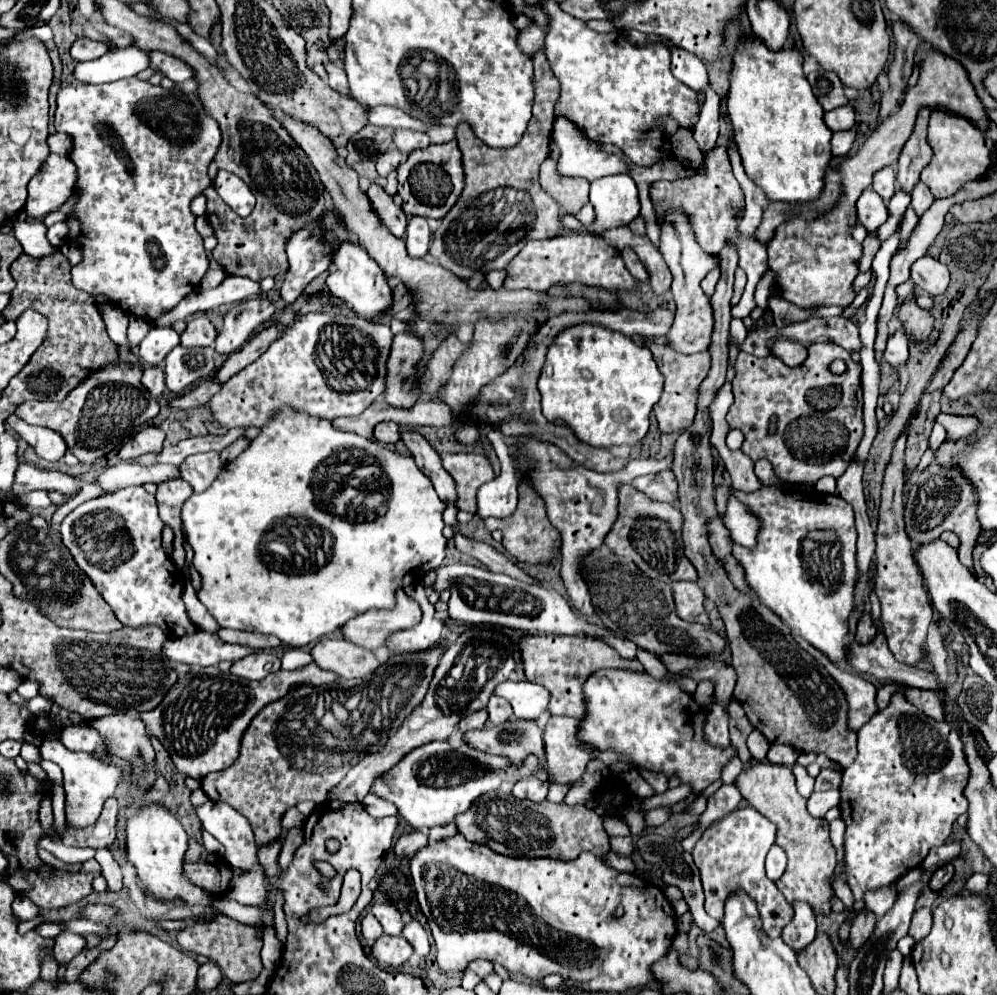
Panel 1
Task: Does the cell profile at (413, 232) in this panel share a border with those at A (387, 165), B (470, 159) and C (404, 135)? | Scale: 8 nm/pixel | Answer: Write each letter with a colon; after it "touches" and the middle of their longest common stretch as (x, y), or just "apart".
A: apart
B: touches (429, 244)
C: apart

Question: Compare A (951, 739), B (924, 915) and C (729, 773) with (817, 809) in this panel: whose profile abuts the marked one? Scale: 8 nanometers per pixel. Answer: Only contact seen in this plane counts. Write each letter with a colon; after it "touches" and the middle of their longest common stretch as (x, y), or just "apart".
A: touches (839, 797)
B: apart
C: apart

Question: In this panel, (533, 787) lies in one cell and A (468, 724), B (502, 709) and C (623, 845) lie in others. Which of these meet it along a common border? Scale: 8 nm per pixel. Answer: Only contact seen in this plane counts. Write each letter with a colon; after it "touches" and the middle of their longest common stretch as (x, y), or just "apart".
A: apart
B: apart
C: apart

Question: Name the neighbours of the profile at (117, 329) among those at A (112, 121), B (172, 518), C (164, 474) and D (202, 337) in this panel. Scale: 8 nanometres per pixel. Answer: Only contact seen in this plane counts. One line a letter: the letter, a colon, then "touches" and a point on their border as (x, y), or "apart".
A: touches (118, 306)
B: apart
C: apart
D: apart

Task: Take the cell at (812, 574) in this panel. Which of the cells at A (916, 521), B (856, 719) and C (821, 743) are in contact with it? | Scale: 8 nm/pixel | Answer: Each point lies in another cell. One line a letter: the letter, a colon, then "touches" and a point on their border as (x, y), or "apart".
A: apart
B: touches (822, 653)
C: touches (776, 615)

